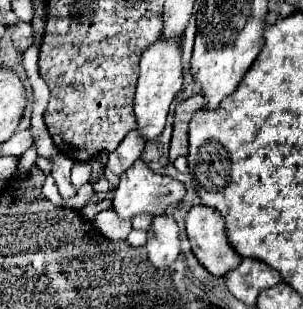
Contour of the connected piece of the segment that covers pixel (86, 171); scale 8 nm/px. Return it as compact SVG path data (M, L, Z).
M77 161L77 163L73 165L73 171L71 171L71 185L73 185L75 189L79 189L81 185L89 183L89 177L91 177L91 167L89 167L89 163Z

